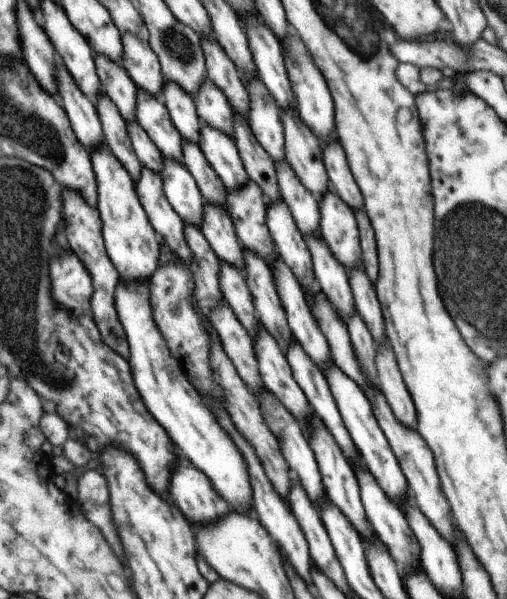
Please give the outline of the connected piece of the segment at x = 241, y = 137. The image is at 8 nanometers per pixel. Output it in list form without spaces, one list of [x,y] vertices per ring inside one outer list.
[[[233,112],[231,126],[232,139],[248,178],[262,190],[267,205],[274,203],[280,196],[272,158],[255,140],[246,117],[240,112]]]

